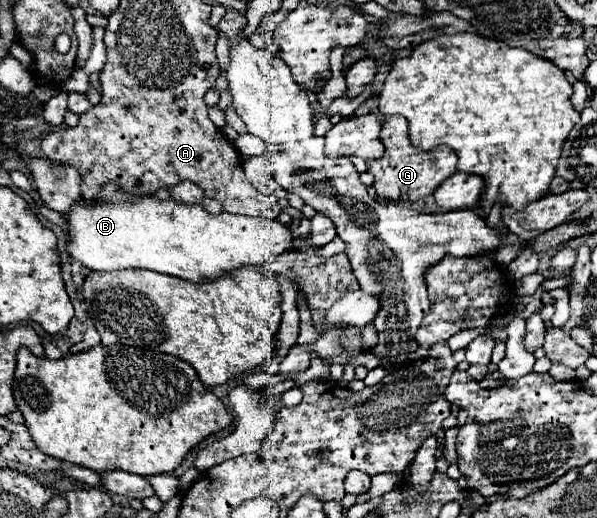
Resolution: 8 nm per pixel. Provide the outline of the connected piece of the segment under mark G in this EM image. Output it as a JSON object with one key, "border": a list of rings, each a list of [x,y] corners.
{"border":[[[393,115],[383,123],[383,129],[379,133],[381,143],[385,145],[385,155],[381,159],[367,161],[367,171],[375,177],[375,191],[379,197],[391,199],[391,201],[419,201],[427,195],[433,195],[433,191],[457,171],[457,155],[441,145],[433,151],[419,151],[411,145],[409,133],[407,133],[407,121],[401,115]]]}

